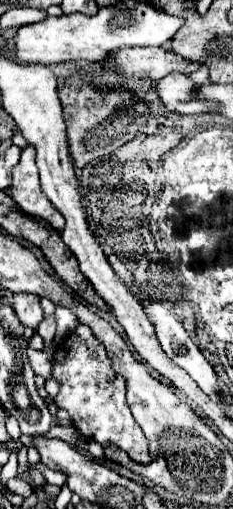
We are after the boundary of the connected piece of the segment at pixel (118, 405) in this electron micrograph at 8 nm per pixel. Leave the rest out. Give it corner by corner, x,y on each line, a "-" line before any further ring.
79,325
67,339
63,345
57,347
55,355
53,355
53,371
51,371
51,377
59,383
59,395
55,397
55,403
57,407
63,407
71,419
73,419
73,425
81,431
83,437
87,439
93,439
97,443
117,443
133,461
137,463
149,463
151,457
149,457
149,449
147,449
147,439
145,435
141,433
141,427
137,427
131,411
129,411
129,405
125,403
125,383
121,379
113,379
113,371
109,371
109,359
107,359
107,351
105,347
101,347
101,343
95,339
95,335
89,331
89,327
85,325

